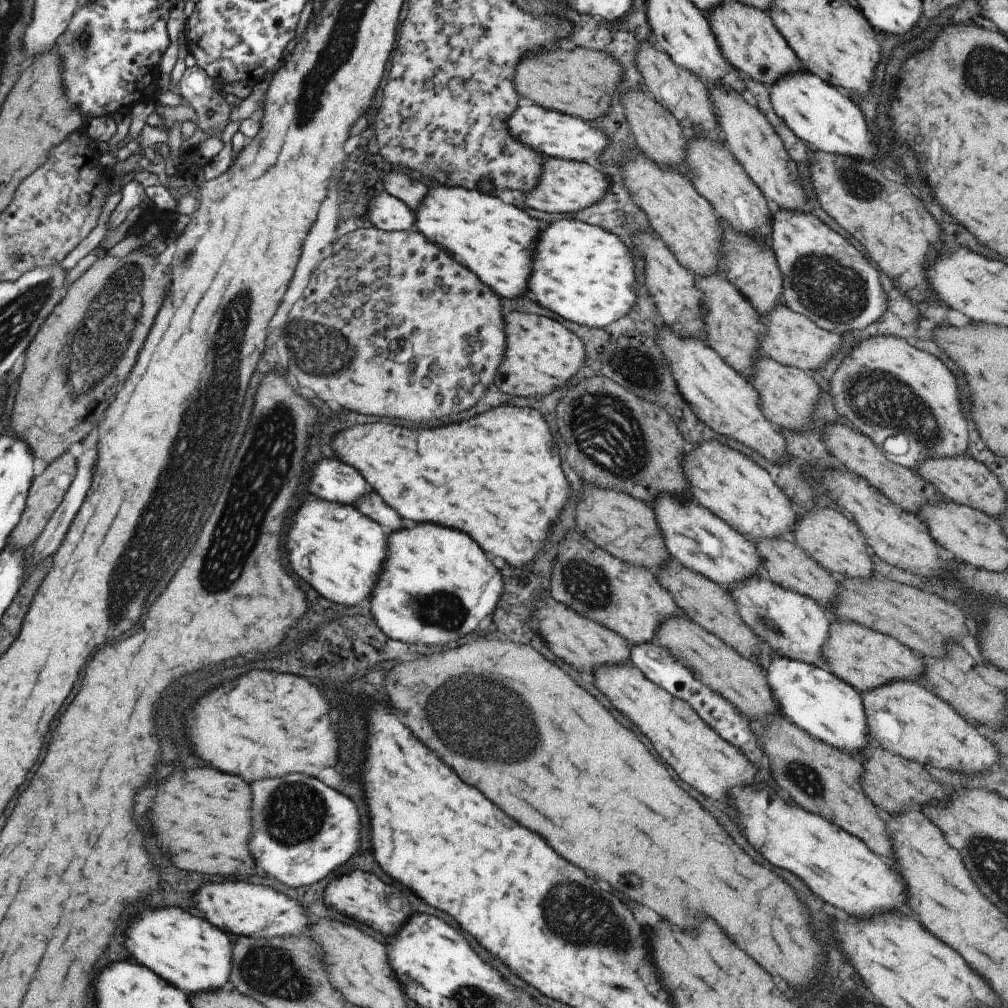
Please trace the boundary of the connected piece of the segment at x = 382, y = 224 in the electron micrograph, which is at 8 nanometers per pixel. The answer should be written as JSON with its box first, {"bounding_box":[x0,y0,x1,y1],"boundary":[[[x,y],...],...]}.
{"bounding_box":[360,190,414,230],"boundary":[[[385,190],[370,197],[365,209],[360,215],[379,230],[414,230],[413,211]]]}

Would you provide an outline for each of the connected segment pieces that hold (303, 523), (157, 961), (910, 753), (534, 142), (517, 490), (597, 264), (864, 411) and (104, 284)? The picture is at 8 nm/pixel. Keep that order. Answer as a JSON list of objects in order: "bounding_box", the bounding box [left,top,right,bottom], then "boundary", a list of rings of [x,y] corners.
[{"bounding_box":[285,498,387,608],"boundary":[[[319,498],[305,500],[299,510],[291,518],[291,530],[287,528],[285,534],[285,550],[287,550],[287,562],[291,570],[305,580],[317,594],[323,598],[337,602],[341,608],[353,608],[357,602],[368,600],[374,586],[377,585],[380,568],[384,565],[385,538],[387,530],[378,522],[373,522],[364,514],[361,514],[353,506],[343,506],[335,502],[325,502]]]},{"bounding_box":[123,908,233,994],"boundary":[[[147,908],[127,924],[123,946],[145,968],[175,984],[185,994],[219,989],[231,970],[233,937],[205,920],[191,916],[181,908]]]},{"bounding_box":[861,681,997,773],"boundary":[[[887,681],[861,694],[866,732],[870,740],[886,751],[899,757],[932,767],[949,769],[958,773],[988,771],[997,762],[993,746],[977,734],[963,718],[915,681]]]},{"bounding_box":[506,100,608,163],"boundary":[[[519,100],[516,109],[506,118],[508,133],[522,145],[537,151],[546,157],[555,157],[568,161],[587,161],[594,163],[604,148],[608,139],[603,131],[587,124],[580,118],[572,117],[557,111],[547,110],[534,102]]]},{"bounding_box":[331,406,573,567],"boundary":[[[499,406],[469,420],[449,422],[437,428],[403,428],[379,420],[341,430],[331,440],[331,450],[341,462],[355,468],[381,500],[401,518],[407,518],[407,522],[435,522],[457,528],[473,538],[486,554],[498,556],[514,567],[532,565],[563,504],[573,498],[559,467],[561,462],[549,427],[531,408]]]},{"bounding_box":[526,219,641,328],"boundary":[[[573,219],[546,223],[537,235],[532,252],[532,265],[526,286],[527,296],[565,320],[577,322],[587,328],[599,328],[621,318],[635,306],[636,284],[641,282],[633,276],[636,266],[637,260],[632,248],[625,242],[622,243],[611,231]]]},{"bounding_box":[828,335,967,469],"boundary":[[[875,335],[857,341],[849,353],[840,358],[839,364],[829,377],[828,393],[835,412],[865,436],[883,452],[883,442],[889,436],[905,436],[907,450],[903,454],[888,458],[895,464],[913,469],[918,462],[931,457],[956,457],[965,453],[967,444],[967,422],[959,410],[957,382],[949,370],[931,354],[916,349],[905,339],[893,335]]]},{"bounding_box":[9,248,169,462],"boundary":[[[140,248],[122,258],[105,256],[95,262],[66,289],[66,295],[53,307],[41,323],[37,334],[27,345],[20,360],[22,370],[13,398],[9,424],[13,436],[28,447],[35,458],[53,462],[67,452],[73,442],[83,440],[97,424],[103,410],[113,402],[117,390],[125,382],[135,356],[151,328],[153,316],[161,306],[169,284],[169,265],[162,266]]]}]

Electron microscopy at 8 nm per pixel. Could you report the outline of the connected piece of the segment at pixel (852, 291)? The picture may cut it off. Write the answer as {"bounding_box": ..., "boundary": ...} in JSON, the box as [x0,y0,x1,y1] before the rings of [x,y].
{"bounding_box":[768,207,886,335],"boundary":[[[772,207],[771,214],[768,243],[782,276],[783,304],[793,312],[808,318],[815,326],[838,335],[865,328],[883,314],[886,307],[886,292],[882,289],[878,272],[845,238],[806,210],[792,211]]]}

